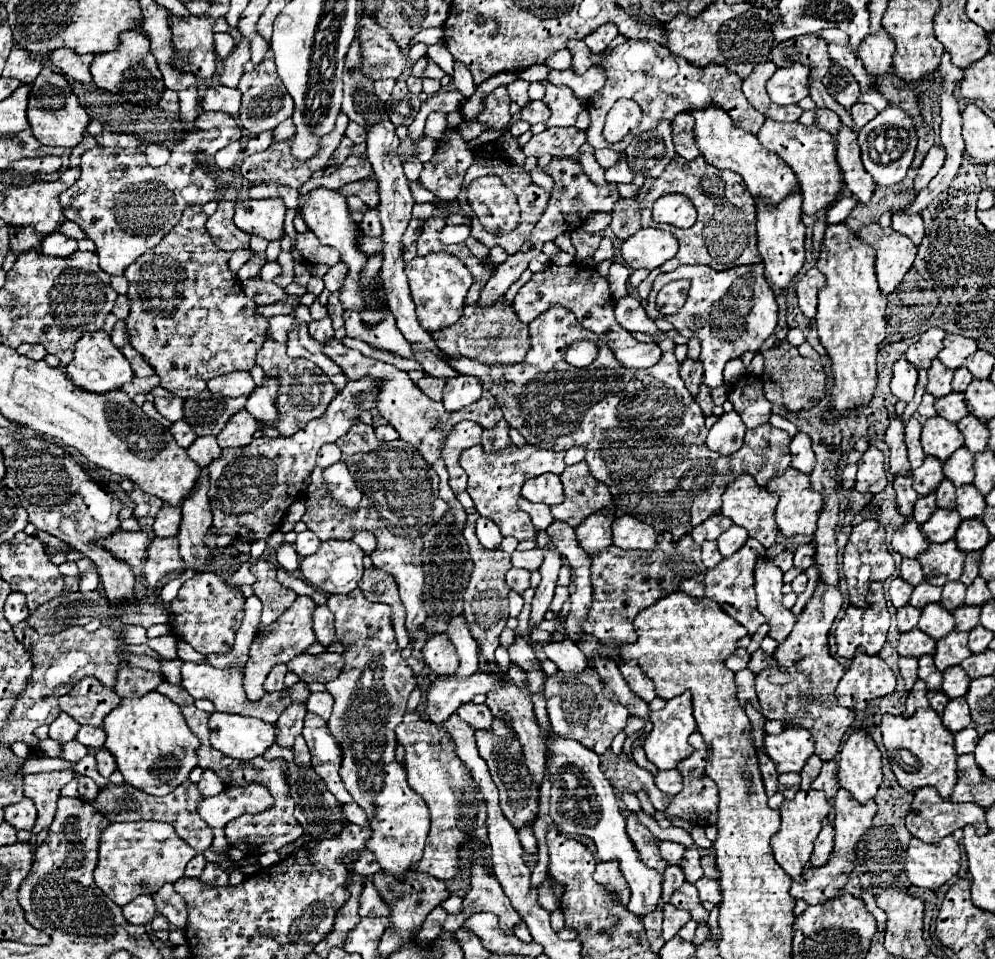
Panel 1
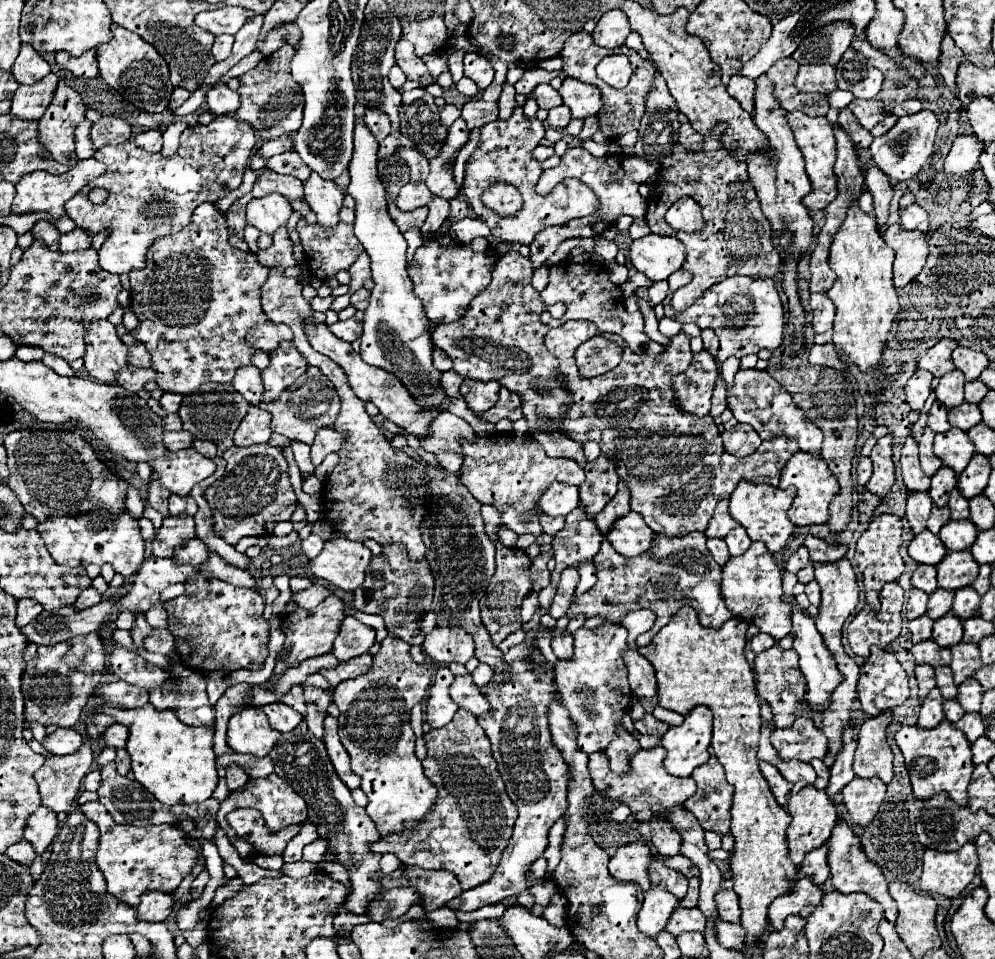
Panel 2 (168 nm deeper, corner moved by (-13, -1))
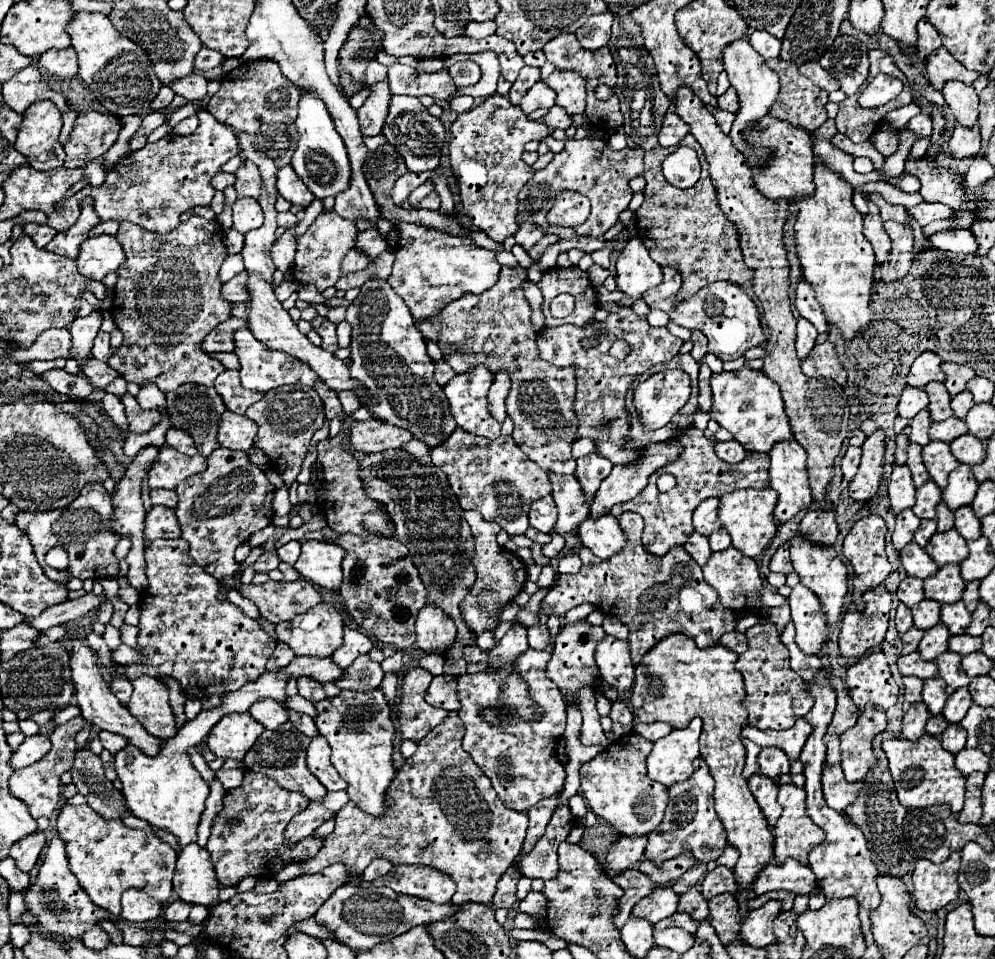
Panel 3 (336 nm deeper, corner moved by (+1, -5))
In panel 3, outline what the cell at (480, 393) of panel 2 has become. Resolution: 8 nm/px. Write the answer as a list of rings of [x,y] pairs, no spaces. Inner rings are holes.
[[[476,367],[474,371],[456,375],[446,387],[444,393],[450,403],[450,413],[456,423],[472,433],[488,439],[500,437],[500,425],[496,419],[490,419],[486,409],[486,393],[494,375],[486,367]]]

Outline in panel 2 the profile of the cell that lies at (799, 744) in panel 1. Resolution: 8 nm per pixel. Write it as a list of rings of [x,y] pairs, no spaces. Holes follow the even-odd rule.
[[[798,717],[786,729],[774,729],[770,743],[784,761],[800,759],[808,763],[814,757],[824,759],[828,751],[828,739],[808,717]]]

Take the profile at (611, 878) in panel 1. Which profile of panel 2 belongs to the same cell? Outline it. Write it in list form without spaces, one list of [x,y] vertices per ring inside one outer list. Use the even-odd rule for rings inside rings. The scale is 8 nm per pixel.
[[[636,841],[618,847],[614,857],[610,859],[610,873],[618,881],[632,881],[642,887],[642,891],[650,889],[648,877],[648,859],[652,859],[650,847],[646,841]]]

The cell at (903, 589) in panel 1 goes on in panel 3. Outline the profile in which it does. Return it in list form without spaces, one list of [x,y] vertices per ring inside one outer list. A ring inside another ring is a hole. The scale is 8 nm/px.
[[[900,603],[898,605],[898,611],[896,611],[896,629],[900,633],[904,633],[910,627],[912,627],[912,613],[910,613],[910,609],[904,603]]]

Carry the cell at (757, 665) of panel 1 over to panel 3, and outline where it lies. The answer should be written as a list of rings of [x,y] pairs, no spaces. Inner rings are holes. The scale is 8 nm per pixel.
[[[754,625],[750,627],[748,635],[748,651],[738,657],[736,669],[744,677],[744,707],[748,711],[748,723],[758,729],[786,729],[796,719],[804,717],[812,703],[810,695],[806,695],[806,689],[802,687],[802,677],[792,671],[790,657],[786,645],[780,641],[778,631],[774,631],[774,625]]]

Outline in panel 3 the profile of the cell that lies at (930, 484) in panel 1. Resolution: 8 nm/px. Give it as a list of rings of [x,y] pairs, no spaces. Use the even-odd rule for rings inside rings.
[[[928,479],[928,483],[924,483],[922,487],[916,489],[916,505],[912,507],[914,513],[920,519],[934,519],[936,517],[936,505],[940,503],[940,487]]]

